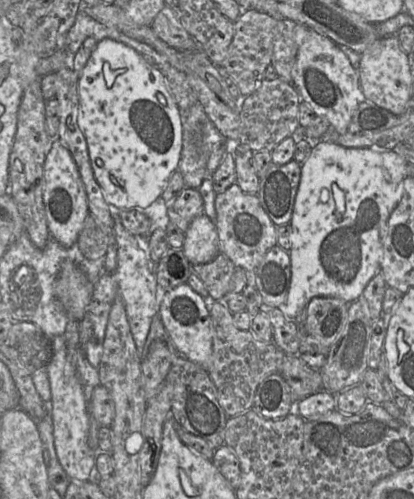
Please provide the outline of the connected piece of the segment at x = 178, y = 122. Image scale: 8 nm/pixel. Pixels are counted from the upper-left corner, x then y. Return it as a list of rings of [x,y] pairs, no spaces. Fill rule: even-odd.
[[[102,39],[97,42],[87,64],[79,75],[79,126],[86,138],[91,167],[97,183],[103,191],[105,200],[117,209],[147,209],[159,197],[167,185],[171,175],[178,170],[183,149],[183,124],[181,110],[170,93],[163,72],[149,66],[142,55],[133,48],[112,39]]]

